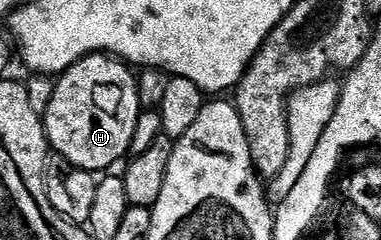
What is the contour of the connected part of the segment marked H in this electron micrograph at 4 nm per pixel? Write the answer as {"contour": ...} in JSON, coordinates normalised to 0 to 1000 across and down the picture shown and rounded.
{"contour":[[[244,221],[194,263],[147,325],[144,396],[134,396],[134,446],[123,446],[113,479],[118,575],[129,583],[136,633],[165,646],[165,663],[197,679],[197,696],[228,704],[255,729],[268,713],[294,708],[286,700],[318,650],[325,658],[336,642],[344,563],[354,563],[354,513],[373,463],[352,292],[331,258],[289,225]]]}

